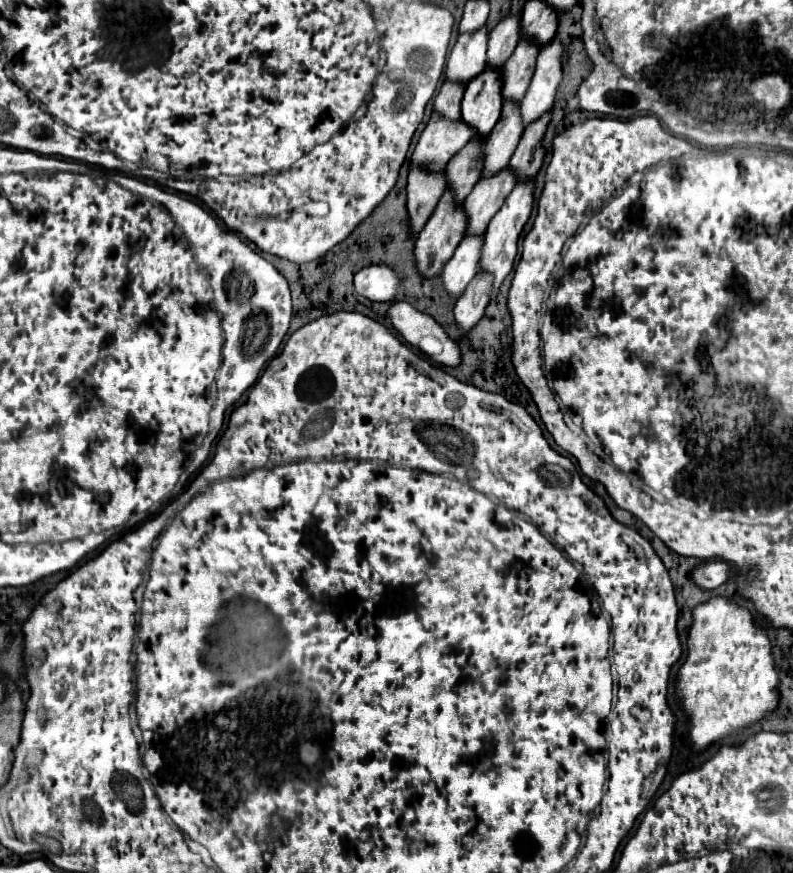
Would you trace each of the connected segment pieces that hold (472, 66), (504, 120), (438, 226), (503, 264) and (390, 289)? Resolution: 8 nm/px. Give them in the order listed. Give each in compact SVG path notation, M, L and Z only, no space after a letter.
M485 27L475 33L459 35L459 39L449 55L447 67L445 67L445 79L467 87L467 83L473 77L483 73L487 41L489 41L489 35L487 35Z
M505 101L501 119L497 121L493 133L489 135L489 139L485 139L483 145L481 177L491 177L509 165L509 157L513 155L513 149L517 147L521 133L523 125L521 125L519 107L513 105L511 101Z
M445 191L439 205L435 207L431 219L427 221L427 225L417 235L417 241L415 241L413 257L415 257L415 267L421 273L421 277L439 277L441 275L445 263L449 261L449 257L453 257L457 245L463 239L465 225L467 225L467 215L463 213L463 207L457 207L453 203L453 193Z
M521 183L521 185L515 185L515 189L511 191L511 195L505 199L503 207L499 209L499 213L491 219L489 227L487 227L487 233L483 237L483 251L481 251L481 265L479 265L479 271L483 273L491 273L493 275L493 293L491 293L491 299L493 301L497 297L497 291L503 283L503 279L511 273L513 269L513 261L515 261L515 255L517 255L517 239L519 239L519 233L521 229L525 227L529 215L531 215L531 209L533 209L533 189L535 189L535 183Z
M385 265L365 267L353 279L355 291L359 295L371 299L371 301L391 303L397 289L399 289L399 285L401 285L401 277L393 269L389 269Z

